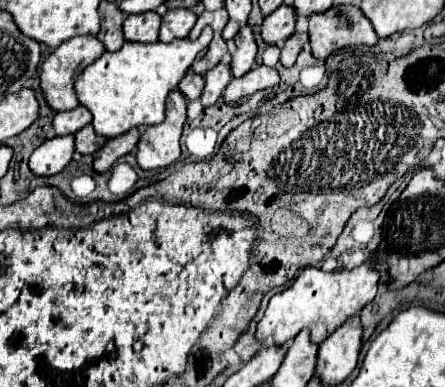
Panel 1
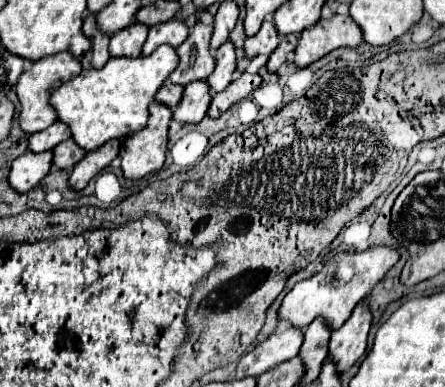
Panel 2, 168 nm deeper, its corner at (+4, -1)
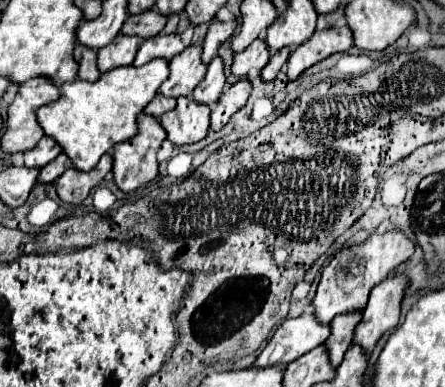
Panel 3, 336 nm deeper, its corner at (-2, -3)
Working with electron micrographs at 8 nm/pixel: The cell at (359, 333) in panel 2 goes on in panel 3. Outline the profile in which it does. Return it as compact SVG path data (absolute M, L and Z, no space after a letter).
M390 275L380 285L370 291L368 305L364 309L362 321L354 329L354 343L360 345L368 355L372 353L378 339L392 327L398 325L400 301L406 289L404 275Z

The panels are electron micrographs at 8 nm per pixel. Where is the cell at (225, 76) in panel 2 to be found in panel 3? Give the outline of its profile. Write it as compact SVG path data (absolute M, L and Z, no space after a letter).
M214 57L212 63L208 65L208 73L206 73L206 79L194 89L192 97L200 103L206 103L206 105L214 105L220 95L222 95L222 89L226 85L226 75L224 75L224 61L222 57Z

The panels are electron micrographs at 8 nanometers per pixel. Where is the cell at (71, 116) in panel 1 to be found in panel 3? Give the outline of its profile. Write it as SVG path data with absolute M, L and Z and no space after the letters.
M42 137L34 149L30 149L30 151L24 153L24 165L26 167L44 167L58 153L60 153L58 143L52 137Z

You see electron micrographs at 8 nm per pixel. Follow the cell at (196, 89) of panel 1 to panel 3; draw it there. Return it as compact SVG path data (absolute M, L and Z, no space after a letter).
M158 93L158 95L150 101L150 105L146 105L144 113L154 115L154 117L162 117L162 113L172 111L174 105L176 105L176 99L174 99L174 97L164 97L162 93Z

